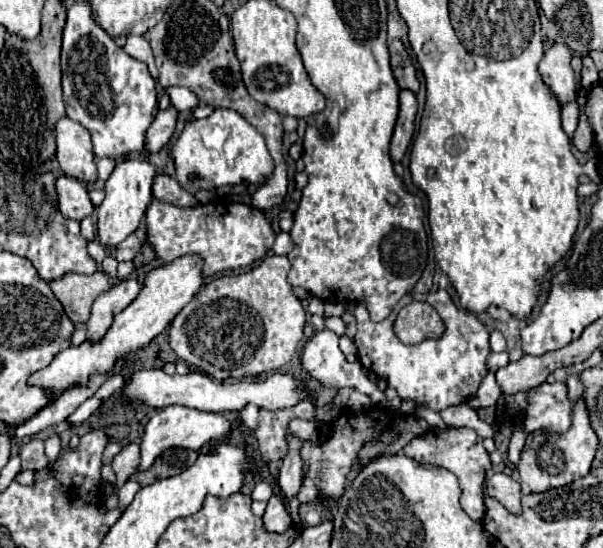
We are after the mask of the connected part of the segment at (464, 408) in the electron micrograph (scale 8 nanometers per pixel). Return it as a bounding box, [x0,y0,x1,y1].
[441,403,493,437]

